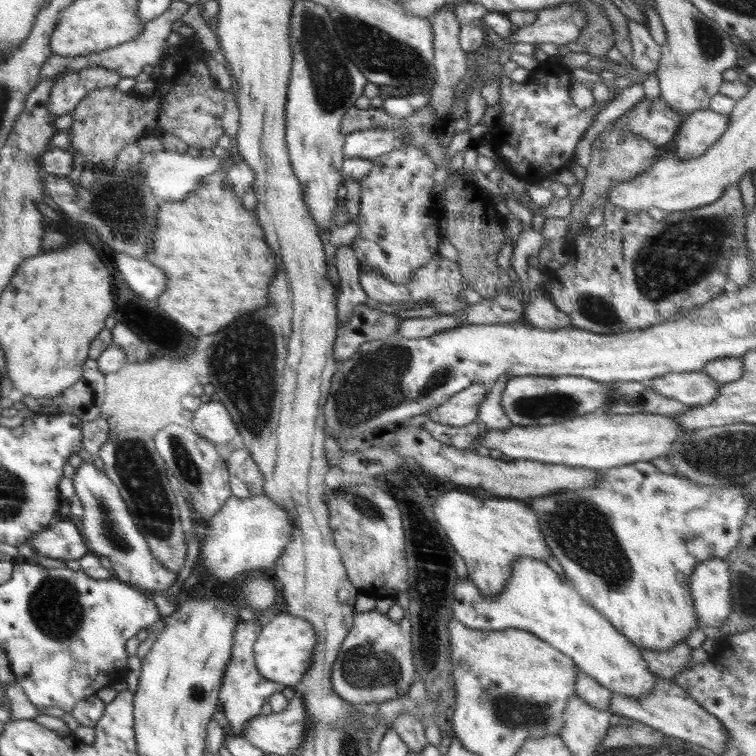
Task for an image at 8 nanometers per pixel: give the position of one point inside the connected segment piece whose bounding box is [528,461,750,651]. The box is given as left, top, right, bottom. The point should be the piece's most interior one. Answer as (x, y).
(627, 544)

